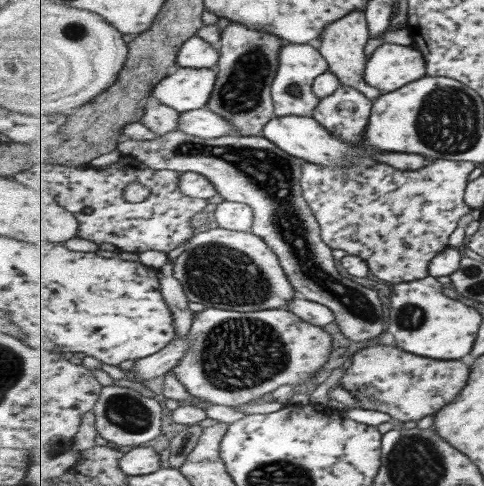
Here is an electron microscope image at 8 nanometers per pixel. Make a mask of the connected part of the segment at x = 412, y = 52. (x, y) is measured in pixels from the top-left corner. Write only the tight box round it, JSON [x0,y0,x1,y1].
[366,43,427,93]

